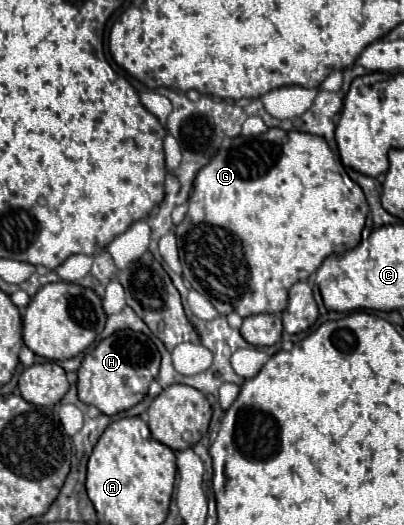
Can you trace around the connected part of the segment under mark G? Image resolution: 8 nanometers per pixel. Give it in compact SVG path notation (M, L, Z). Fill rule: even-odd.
M270 128L268 132L260 136L236 136L230 140L228 148L220 148L216 156L196 174L194 180L194 190L190 196L188 204L188 214L186 218L176 226L176 240L178 240L178 252L180 252L180 262L184 268L184 280L190 282L190 286L202 296L206 296L214 308L220 314L230 314L230 310L238 312L242 318L252 316L252 314L262 314L262 312L282 312L288 302L288 288L298 282L298 280L308 280L322 260L330 254L344 252L354 248L360 242L360 234L365 227L368 214L368 204L366 204L365 194L362 188L355 183L345 171L340 159L326 144L324 138L308 134L308 132L286 132L282 128Z

